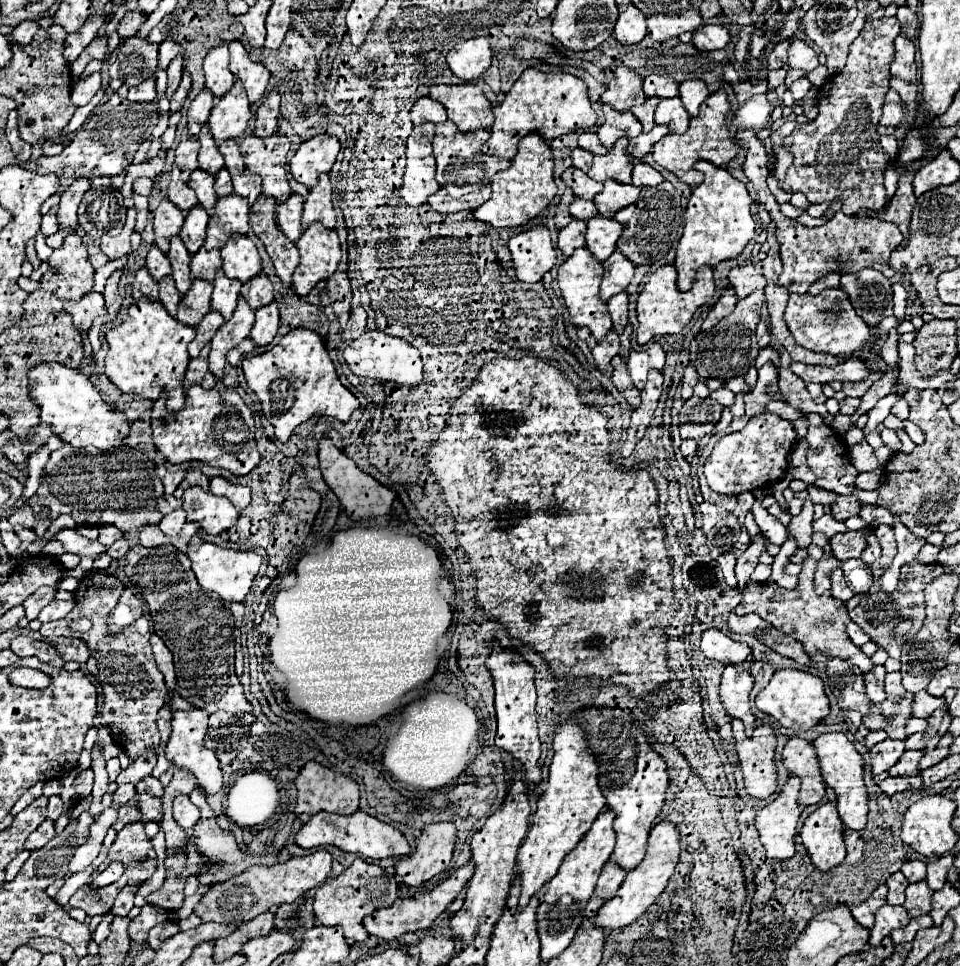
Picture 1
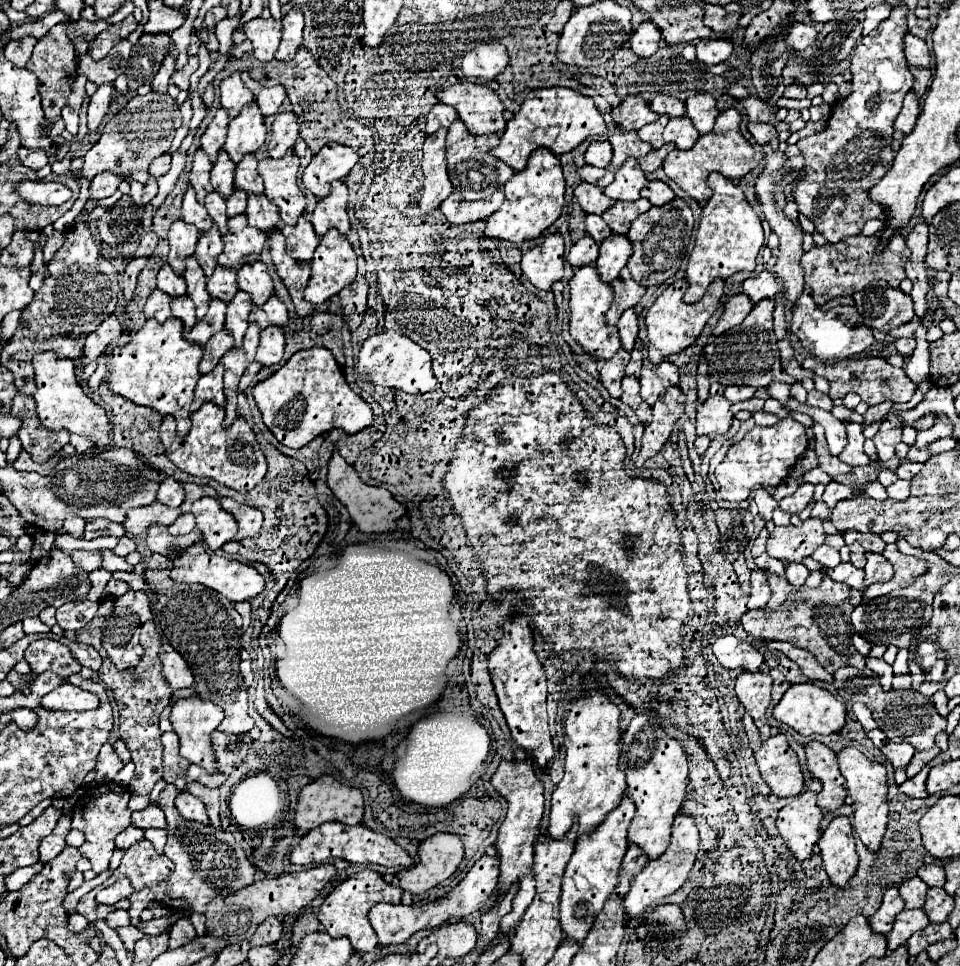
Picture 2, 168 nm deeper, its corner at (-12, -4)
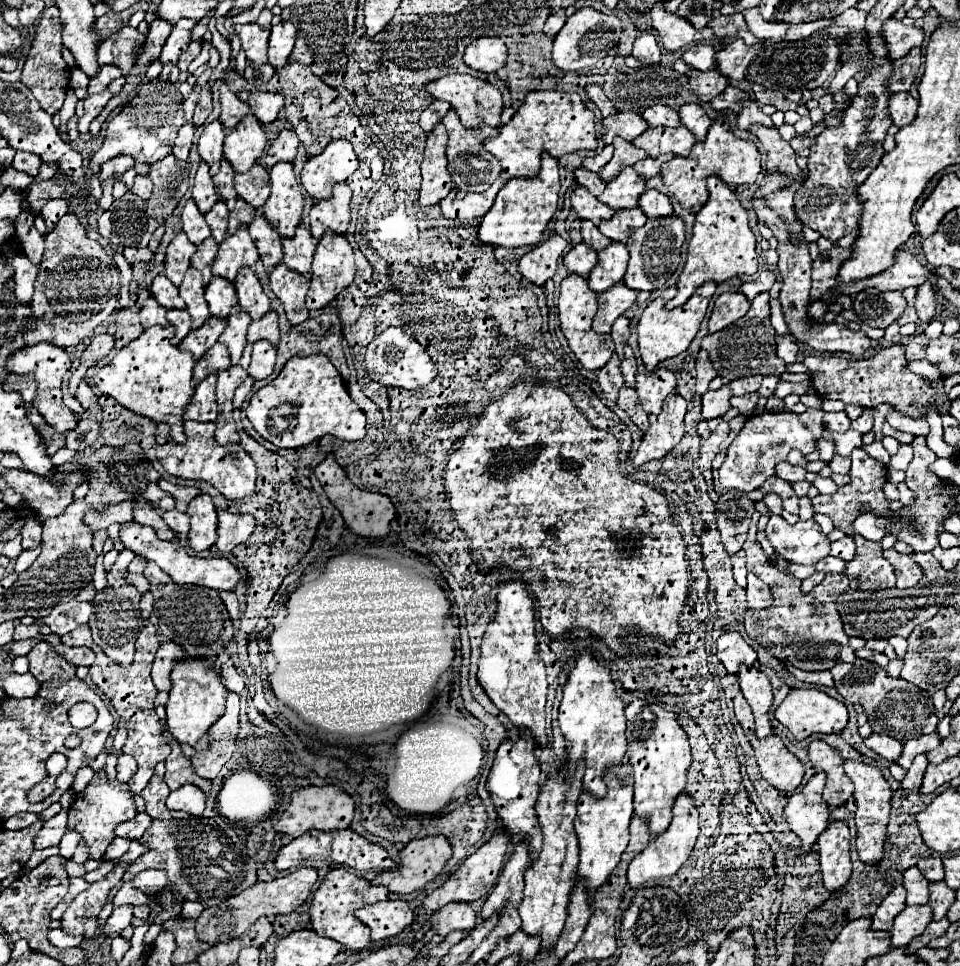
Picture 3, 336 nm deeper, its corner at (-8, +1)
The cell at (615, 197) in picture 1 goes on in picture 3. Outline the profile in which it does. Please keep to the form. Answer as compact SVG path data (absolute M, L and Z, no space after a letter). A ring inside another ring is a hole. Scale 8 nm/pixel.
M626 208L626 210L616 210L616 214L610 220L600 222L600 232L604 232L610 240L616 242L626 242L628 234L632 234L632 230L644 226L646 216L644 210L636 208Z

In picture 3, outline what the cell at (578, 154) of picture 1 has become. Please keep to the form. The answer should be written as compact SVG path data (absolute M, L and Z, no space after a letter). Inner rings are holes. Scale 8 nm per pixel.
M576 168L574 176L576 176L578 184L582 184L584 188L588 188L594 196L598 196L604 190L604 186L606 186L606 182L596 172L590 172L586 168Z

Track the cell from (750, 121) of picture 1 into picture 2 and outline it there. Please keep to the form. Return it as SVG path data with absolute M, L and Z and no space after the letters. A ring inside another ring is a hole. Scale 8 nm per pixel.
M748 97L748 99L742 99L746 111L748 111L748 119L750 121L770 121L772 119L772 113L774 109L768 107L764 101L756 99L756 97Z

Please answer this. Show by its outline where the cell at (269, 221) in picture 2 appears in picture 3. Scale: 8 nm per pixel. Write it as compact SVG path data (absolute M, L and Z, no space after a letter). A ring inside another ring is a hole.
M260 210L254 212L254 218L248 230L250 230L252 240L256 242L256 248L260 252L264 266L266 268L276 266L282 260L282 242L280 242L278 230L266 220L266 216Z

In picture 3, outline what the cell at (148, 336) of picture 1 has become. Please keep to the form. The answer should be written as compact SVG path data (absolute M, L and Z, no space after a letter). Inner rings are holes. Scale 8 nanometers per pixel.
M152 326L146 328L136 340L124 346L110 364L96 370L92 382L102 394L112 396L124 408L136 414L148 416L154 422L166 422L170 426L170 436L176 442L184 442L184 412L194 394L192 368L194 356L182 352L170 340L174 336L174 326Z

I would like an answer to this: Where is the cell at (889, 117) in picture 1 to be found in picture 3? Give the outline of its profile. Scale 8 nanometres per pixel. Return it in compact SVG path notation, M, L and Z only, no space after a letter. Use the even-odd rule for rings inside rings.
M896 92L896 94L892 94L892 98L890 98L888 112L890 112L890 116L892 116L892 122L894 122L898 128L908 126L908 124L912 124L914 118L916 118L918 100L912 98L908 92Z

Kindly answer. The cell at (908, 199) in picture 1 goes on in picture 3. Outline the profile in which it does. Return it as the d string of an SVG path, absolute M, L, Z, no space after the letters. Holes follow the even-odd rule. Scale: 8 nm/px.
M924 282L918 286L916 298L914 298L914 308L918 312L920 322L928 324L934 316L934 284Z

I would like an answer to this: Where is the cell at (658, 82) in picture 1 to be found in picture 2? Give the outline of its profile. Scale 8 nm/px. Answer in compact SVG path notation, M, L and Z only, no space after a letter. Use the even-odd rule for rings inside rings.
M662 93L656 95L656 99L650 103L650 107L654 113L668 115L668 117L684 117L684 113L686 113L686 107L682 101L678 101L676 97L670 97L670 95L662 95Z

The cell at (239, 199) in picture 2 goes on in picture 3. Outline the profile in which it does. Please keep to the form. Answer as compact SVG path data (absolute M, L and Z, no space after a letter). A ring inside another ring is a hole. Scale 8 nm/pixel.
M238 198L234 210L230 212L230 218L228 218L228 232L232 234L240 224L248 224L252 220L252 214L254 214L254 208L248 206L248 202L244 202L242 198Z

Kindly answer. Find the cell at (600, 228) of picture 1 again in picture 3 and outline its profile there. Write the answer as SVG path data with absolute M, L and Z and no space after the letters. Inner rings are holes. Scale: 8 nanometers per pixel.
M610 242L604 250L598 252L598 264L592 268L588 282L590 288L600 294L608 290L612 284L620 282L624 278L628 262L628 248L622 242Z

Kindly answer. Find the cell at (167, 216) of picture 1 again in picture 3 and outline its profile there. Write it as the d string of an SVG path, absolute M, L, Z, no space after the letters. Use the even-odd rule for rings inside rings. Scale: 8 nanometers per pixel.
M178 232L172 238L166 250L166 270L164 270L164 274L172 280L172 284L180 286L184 270L190 266L190 258L194 252L196 252L196 246L192 246L192 242L184 232Z

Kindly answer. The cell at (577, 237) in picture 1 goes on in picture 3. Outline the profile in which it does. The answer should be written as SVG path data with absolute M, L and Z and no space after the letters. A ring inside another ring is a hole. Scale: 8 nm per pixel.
M584 242L572 246L572 250L564 256L564 266L566 266L568 272L572 272L572 274L588 276L594 264L596 264L596 250L592 250L592 248L586 246Z

